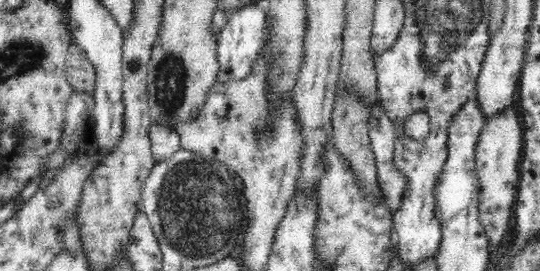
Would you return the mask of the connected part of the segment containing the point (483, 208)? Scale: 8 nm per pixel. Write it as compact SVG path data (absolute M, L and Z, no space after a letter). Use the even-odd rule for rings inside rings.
M512 106L505 112L487 118L475 152L475 171L479 178L479 221L493 250L502 242L513 217L512 206L516 202L519 164L524 150L524 128L520 116L519 107Z

